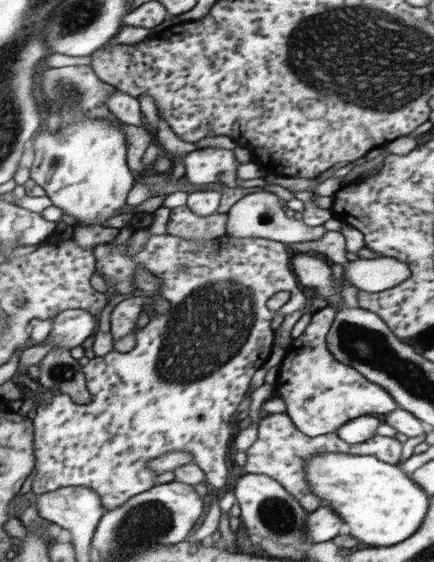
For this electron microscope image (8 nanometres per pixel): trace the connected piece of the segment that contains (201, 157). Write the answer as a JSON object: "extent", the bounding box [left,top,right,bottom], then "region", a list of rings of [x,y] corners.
{"extent":[182,147,236,186],"region":[[[219,147],[197,148],[182,157],[184,177],[189,183],[200,185],[220,181],[233,186],[236,179],[233,152]]]}

